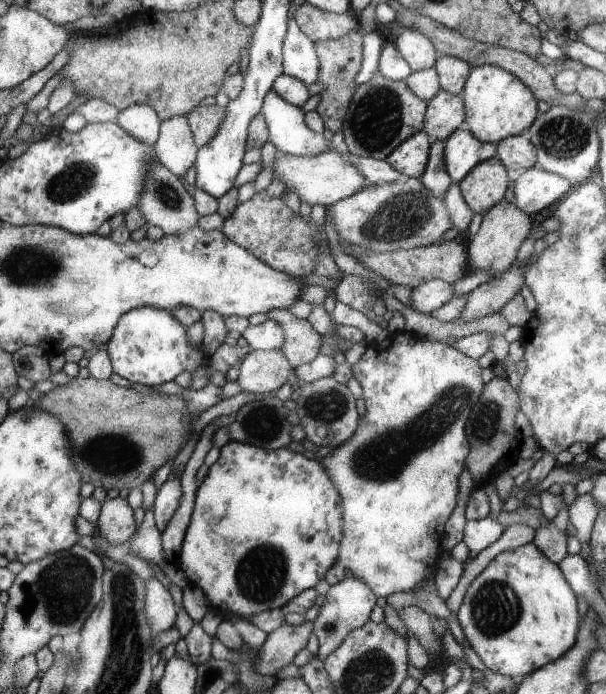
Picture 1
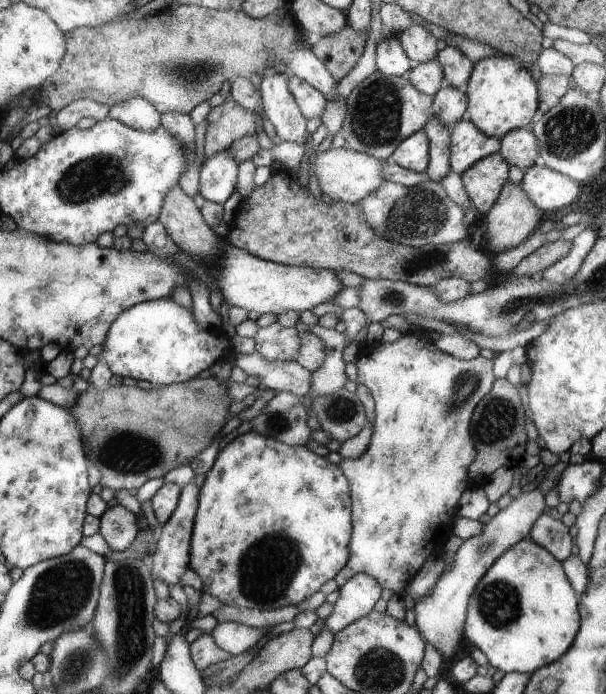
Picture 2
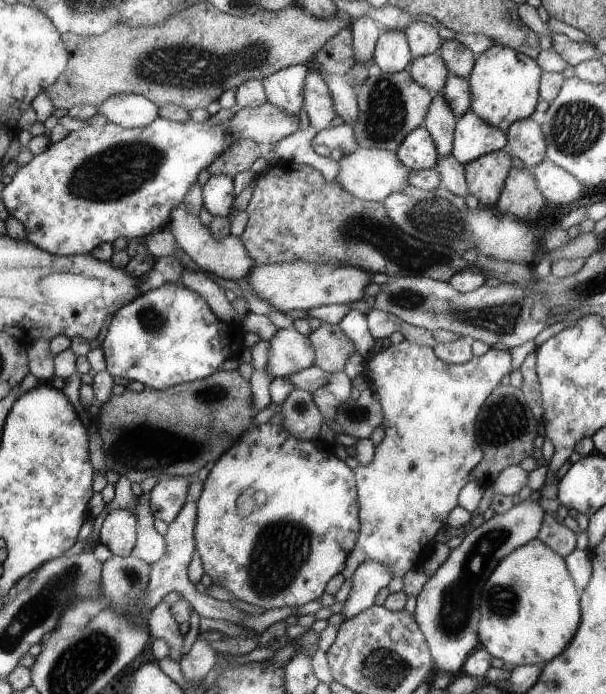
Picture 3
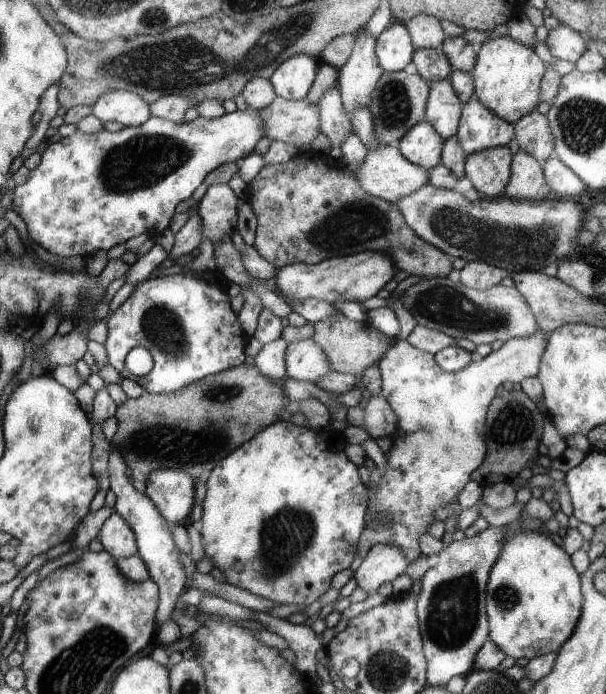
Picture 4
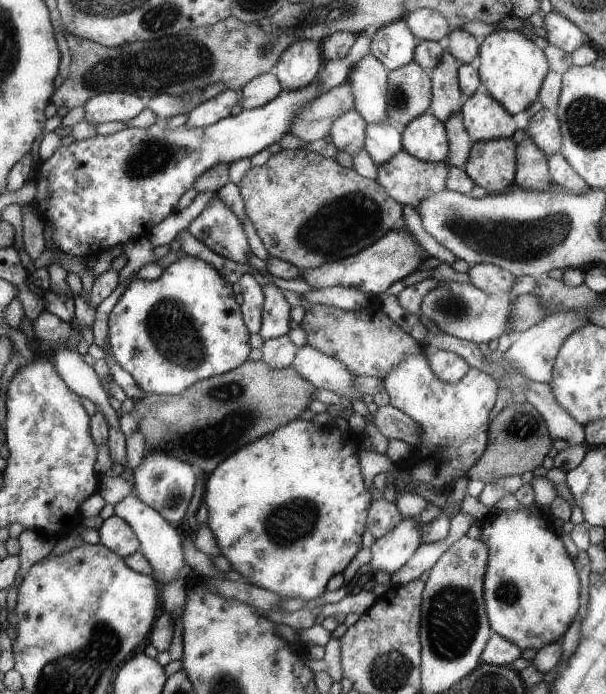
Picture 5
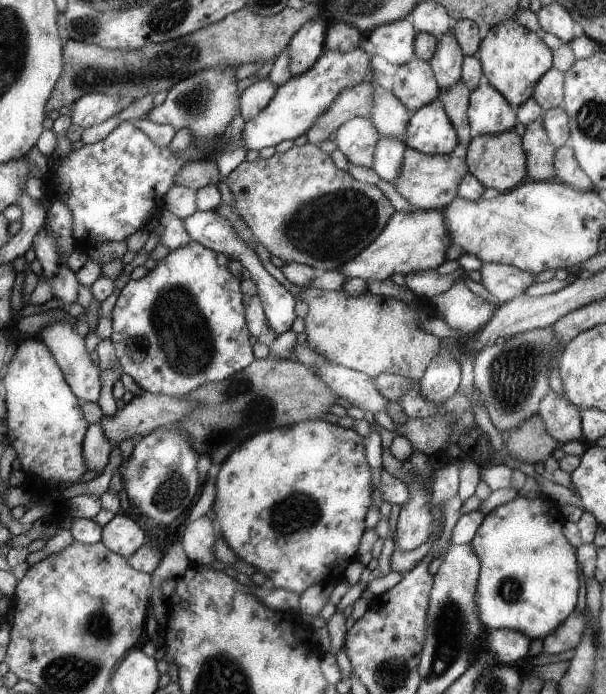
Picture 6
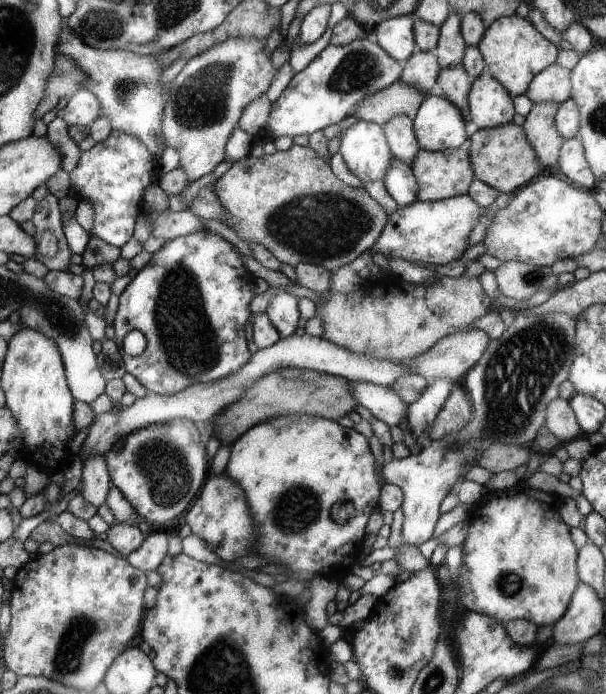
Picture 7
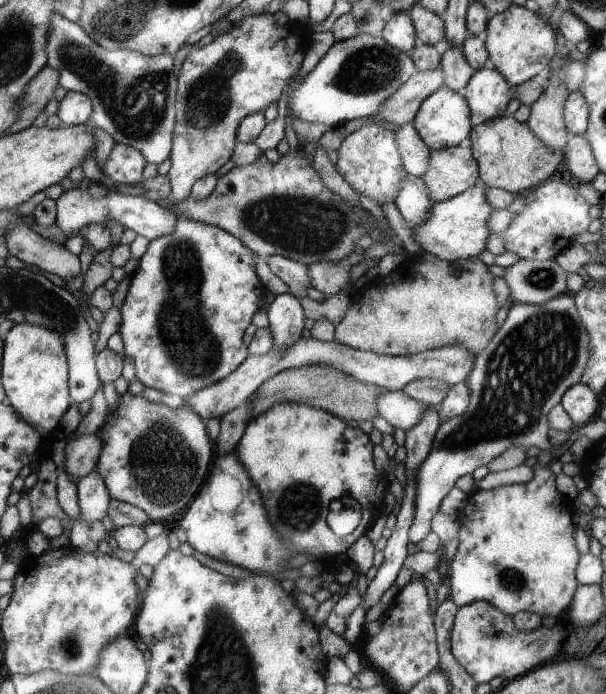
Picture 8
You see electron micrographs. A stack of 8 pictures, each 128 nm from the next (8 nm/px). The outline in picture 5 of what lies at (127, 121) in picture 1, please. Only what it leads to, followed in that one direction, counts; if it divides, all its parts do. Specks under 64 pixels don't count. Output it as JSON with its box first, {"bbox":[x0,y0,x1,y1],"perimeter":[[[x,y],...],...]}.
{"bbox":[84,92,147,126],"perimeter":[[[121,92],[100,93],[84,106],[84,120],[92,126],[108,122],[130,120],[147,107],[147,100]]]}

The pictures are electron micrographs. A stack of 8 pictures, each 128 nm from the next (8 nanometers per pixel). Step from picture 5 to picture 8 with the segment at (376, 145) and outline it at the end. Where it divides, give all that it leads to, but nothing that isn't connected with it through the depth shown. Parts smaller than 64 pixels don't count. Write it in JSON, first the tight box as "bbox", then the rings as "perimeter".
{"bbox":[394,173,434,225],"perimeter":[[[406,173],[400,186],[394,200],[400,214],[408,224],[420,225],[426,221],[427,213],[434,202],[429,198],[426,184],[420,177]]]}

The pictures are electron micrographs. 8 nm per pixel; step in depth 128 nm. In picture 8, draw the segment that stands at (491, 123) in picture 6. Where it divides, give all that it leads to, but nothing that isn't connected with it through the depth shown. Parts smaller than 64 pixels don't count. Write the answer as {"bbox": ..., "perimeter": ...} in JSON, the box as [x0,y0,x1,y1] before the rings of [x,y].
{"bbox":[462,66,514,121],"perimeter":[[[494,66],[475,71],[462,93],[472,114],[492,121],[504,116],[508,104],[514,98],[513,88]]]}

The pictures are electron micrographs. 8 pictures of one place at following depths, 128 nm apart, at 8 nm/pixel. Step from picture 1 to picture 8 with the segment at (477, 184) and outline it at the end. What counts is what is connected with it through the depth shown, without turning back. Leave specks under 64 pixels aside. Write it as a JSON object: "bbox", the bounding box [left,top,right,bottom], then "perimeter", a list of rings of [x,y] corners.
{"bbox":[470,116,563,195],"perimeter":[[[502,116],[473,125],[470,137],[473,158],[480,168],[480,181],[486,187],[503,189],[514,195],[535,188],[540,182],[544,183],[563,162],[560,153],[549,150],[525,123],[516,121],[514,117]]]}

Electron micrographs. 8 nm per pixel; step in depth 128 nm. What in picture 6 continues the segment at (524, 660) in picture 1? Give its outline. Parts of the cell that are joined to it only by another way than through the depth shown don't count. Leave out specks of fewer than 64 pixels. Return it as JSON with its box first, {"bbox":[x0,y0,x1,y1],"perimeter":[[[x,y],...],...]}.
{"bbox":[470,493,580,640],"perimeter":[[[519,493],[508,504],[494,508],[485,514],[470,546],[480,561],[480,576],[476,588],[478,618],[487,630],[518,630],[530,640],[542,640],[554,633],[573,614],[580,590],[580,572],[574,546],[562,534],[562,516],[552,500],[542,500],[542,495],[533,499]]]}

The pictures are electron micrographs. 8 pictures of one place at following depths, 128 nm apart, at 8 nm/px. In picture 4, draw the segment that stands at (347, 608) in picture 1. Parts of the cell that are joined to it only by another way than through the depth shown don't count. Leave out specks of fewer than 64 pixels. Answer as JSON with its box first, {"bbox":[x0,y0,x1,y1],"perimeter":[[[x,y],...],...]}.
{"bbox":[354,544,409,595],"perimeter":[[[376,544],[368,550],[362,564],[354,572],[354,578],[368,595],[376,594],[386,582],[404,574],[409,568],[409,559],[396,544]]]}

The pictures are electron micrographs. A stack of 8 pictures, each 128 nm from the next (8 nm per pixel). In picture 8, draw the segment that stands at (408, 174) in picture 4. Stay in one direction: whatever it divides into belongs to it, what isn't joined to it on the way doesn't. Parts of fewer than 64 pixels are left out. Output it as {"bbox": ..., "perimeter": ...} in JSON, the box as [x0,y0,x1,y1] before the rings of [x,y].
{"bbox":[421,146,480,201],"perimeter":[[[462,146],[447,147],[446,149],[434,150],[430,154],[428,171],[421,180],[426,184],[429,198],[432,201],[446,201],[454,196],[465,193],[480,181],[480,168],[473,158],[472,148]]]}

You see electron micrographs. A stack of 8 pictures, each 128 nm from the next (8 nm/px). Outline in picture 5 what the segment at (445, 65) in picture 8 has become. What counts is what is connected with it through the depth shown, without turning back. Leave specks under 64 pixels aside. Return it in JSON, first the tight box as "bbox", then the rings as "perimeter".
{"bbox":[445,112,473,167],"perimeter":[[[461,112],[450,116],[450,118],[446,120],[445,128],[449,135],[450,144],[449,157],[446,161],[452,167],[463,167],[468,160],[473,143],[470,134],[466,132]]]}

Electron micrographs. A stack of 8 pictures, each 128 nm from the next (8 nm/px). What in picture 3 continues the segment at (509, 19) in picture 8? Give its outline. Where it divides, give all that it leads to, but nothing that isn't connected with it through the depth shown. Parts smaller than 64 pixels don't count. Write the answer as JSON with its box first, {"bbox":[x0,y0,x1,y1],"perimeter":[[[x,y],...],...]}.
{"bbox":[468,45,542,130],"perimeter":[[[493,45],[476,55],[476,64],[469,74],[468,82],[472,91],[472,110],[490,126],[506,130],[513,122],[526,120],[532,116],[538,104],[538,82],[542,68],[536,59],[526,56],[510,46]]]}

